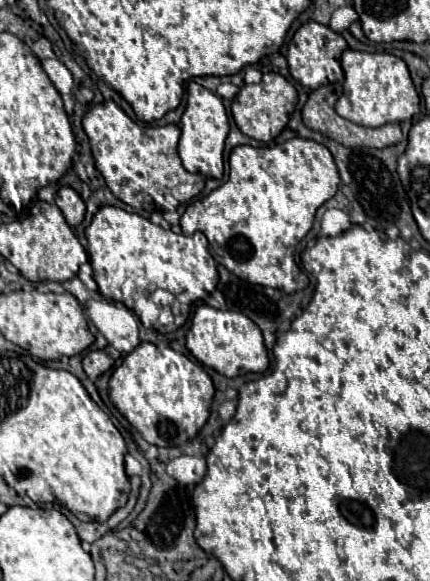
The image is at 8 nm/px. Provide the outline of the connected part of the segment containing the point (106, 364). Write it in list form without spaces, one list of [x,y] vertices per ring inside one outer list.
[[[91,349],[85,357],[83,357],[83,369],[87,373],[87,377],[99,377],[105,371],[109,371],[113,367],[113,359],[99,349]]]

